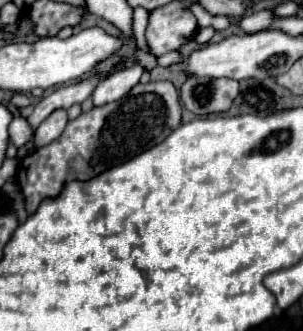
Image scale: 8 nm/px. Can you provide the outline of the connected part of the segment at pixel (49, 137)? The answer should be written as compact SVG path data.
M57 109L53 111L35 131L35 137L33 137L33 143L35 147L45 147L49 145L51 141L59 139L59 135L63 133L65 125L67 125L67 111L65 109Z

